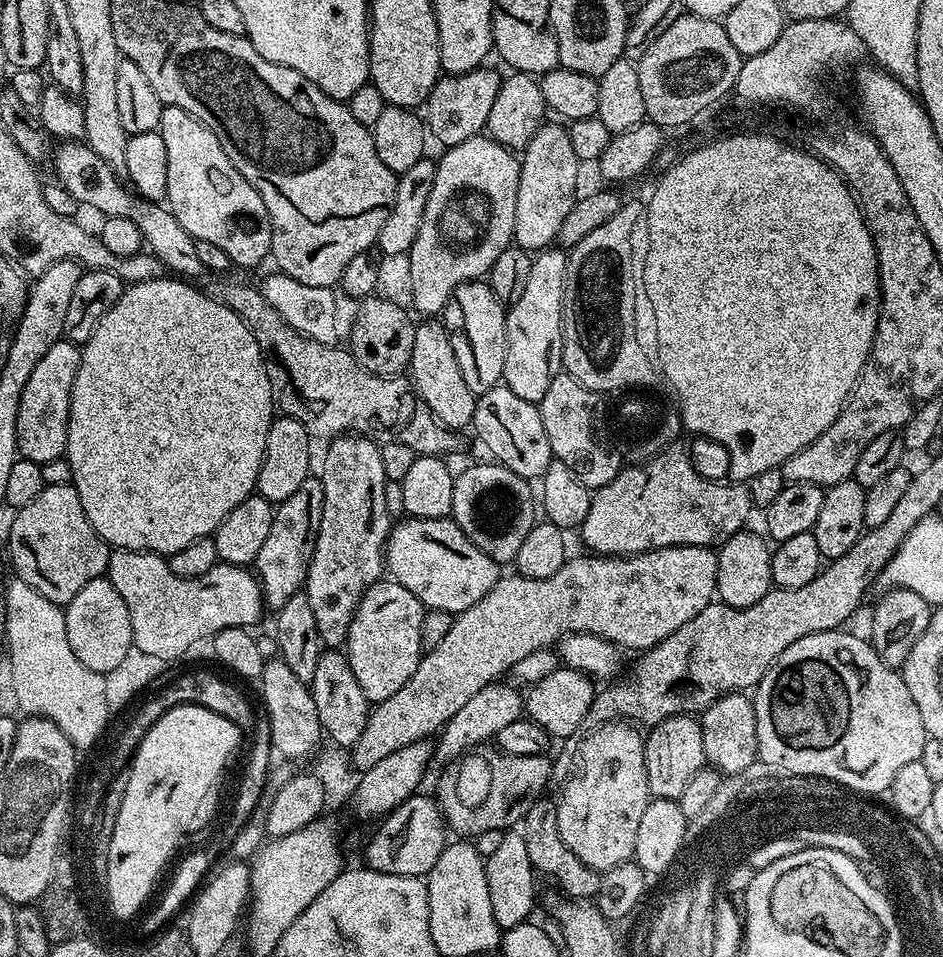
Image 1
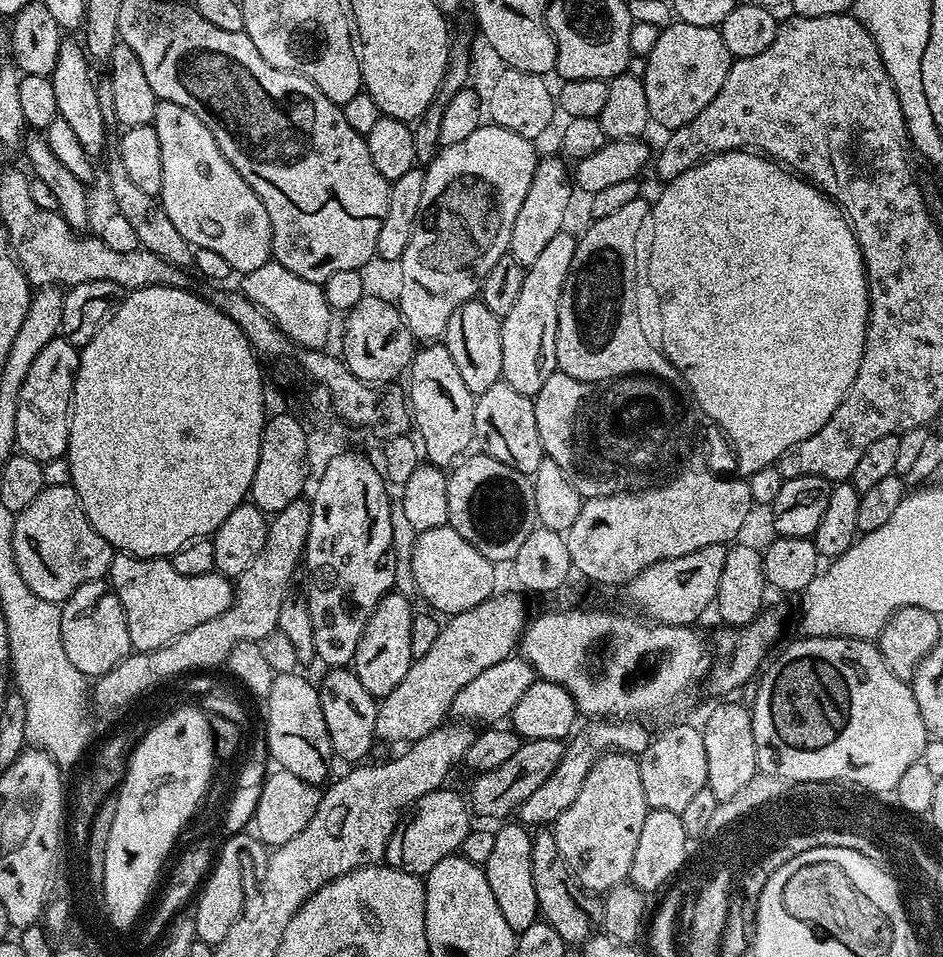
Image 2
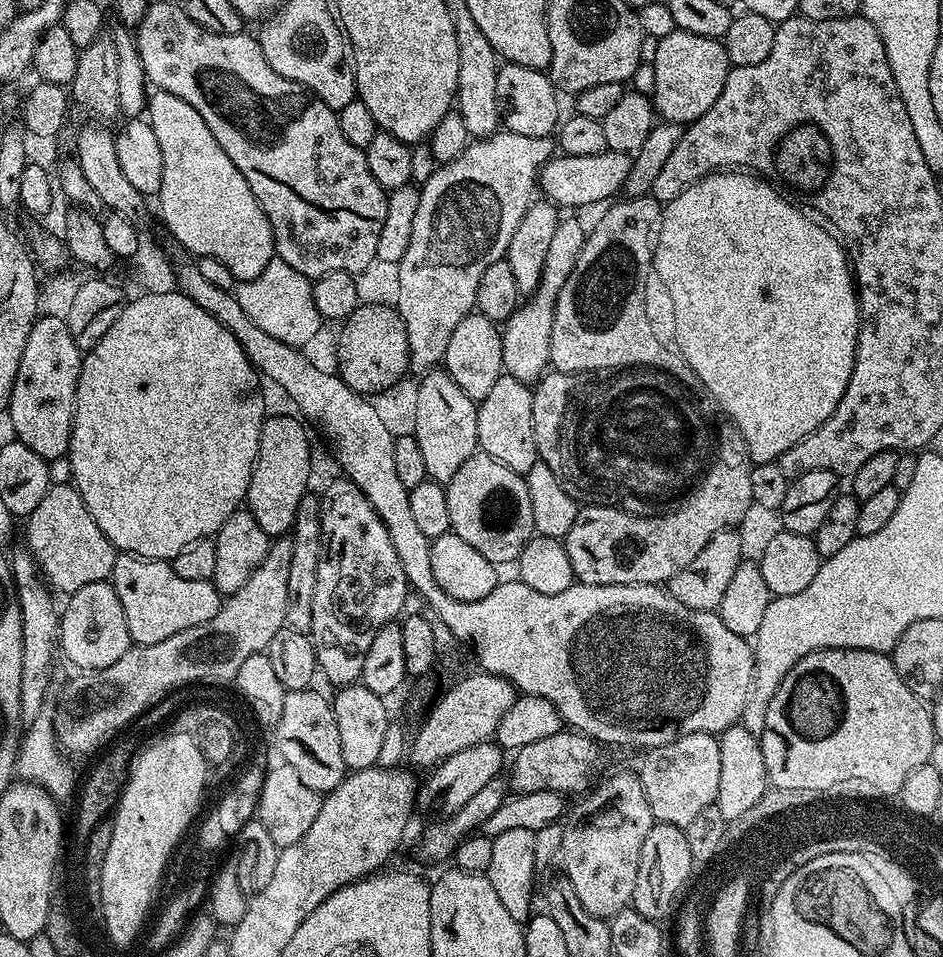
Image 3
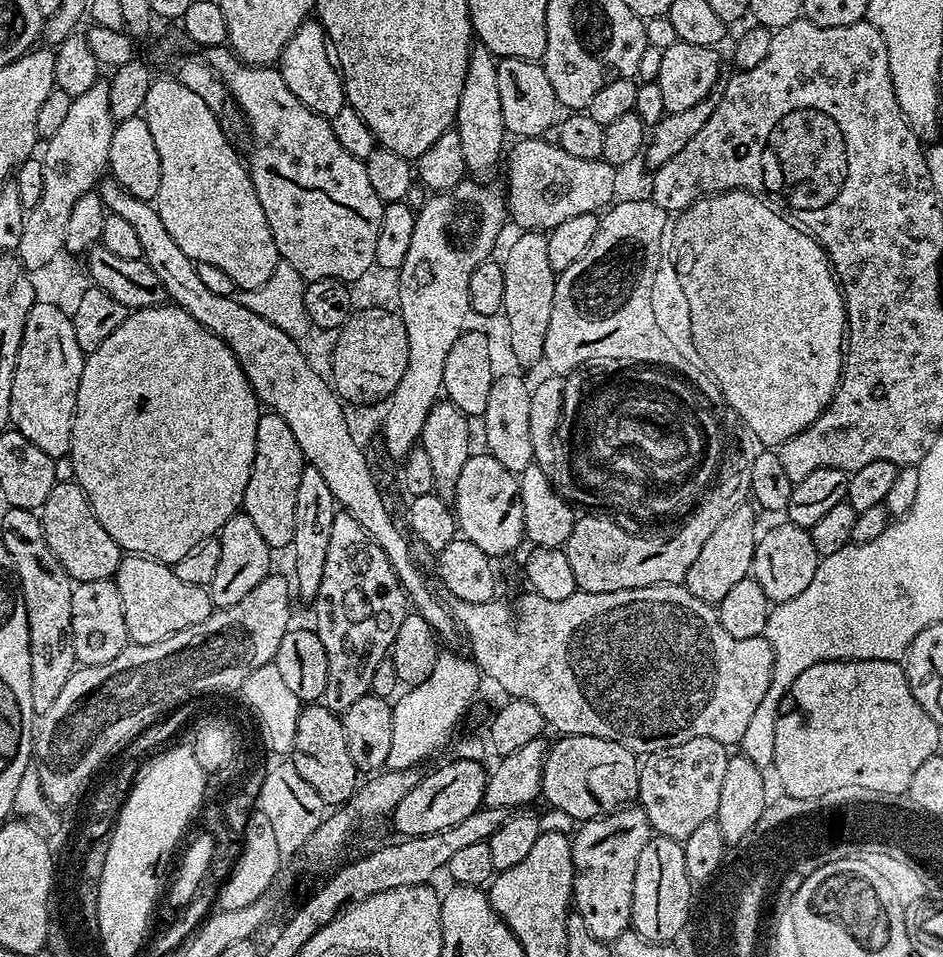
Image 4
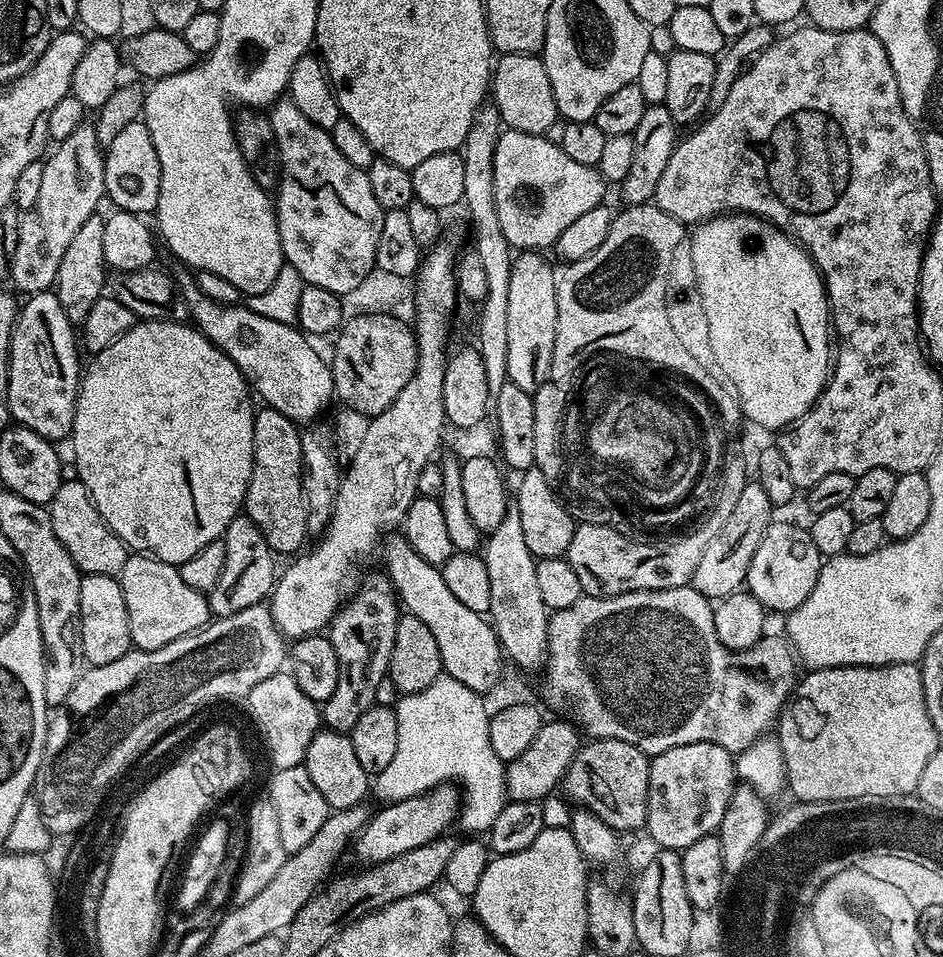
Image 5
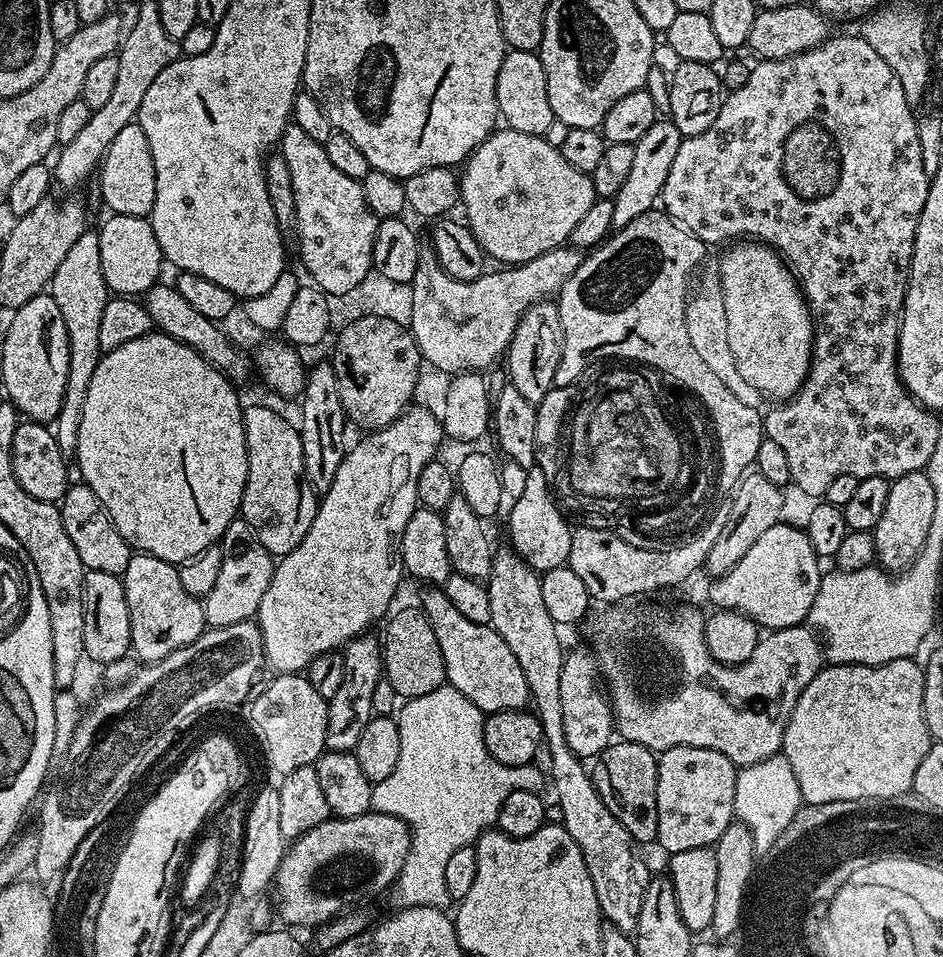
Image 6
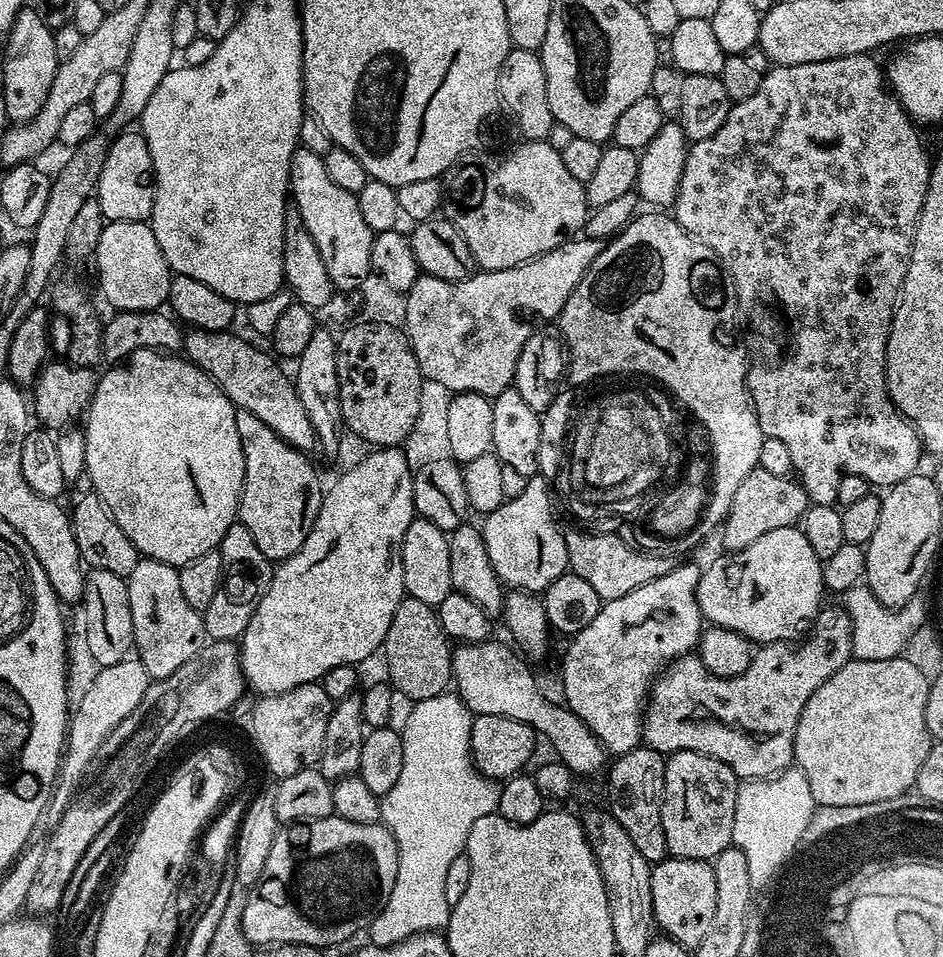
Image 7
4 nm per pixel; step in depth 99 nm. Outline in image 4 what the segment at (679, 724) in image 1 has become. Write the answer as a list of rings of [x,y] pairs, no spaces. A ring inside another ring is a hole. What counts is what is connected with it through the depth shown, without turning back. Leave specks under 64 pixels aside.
[[[690,738],[690,742],[649,752],[643,757],[638,804],[655,835],[682,842],[702,822],[715,817],[729,755],[726,745],[714,742],[714,738]]]

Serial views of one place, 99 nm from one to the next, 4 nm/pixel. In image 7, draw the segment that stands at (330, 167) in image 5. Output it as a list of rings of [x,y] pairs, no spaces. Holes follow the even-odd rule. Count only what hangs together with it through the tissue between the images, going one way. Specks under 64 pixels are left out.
[[[303,146],[297,147],[292,156],[288,182],[294,207],[302,214],[302,222],[306,222],[306,230],[310,230],[314,246],[318,246],[318,254],[322,254],[322,266],[326,266],[333,289],[344,294],[355,293],[372,272],[370,250],[374,235],[362,218],[362,210],[358,210],[356,193],[334,186],[330,174],[326,174],[324,157]]]

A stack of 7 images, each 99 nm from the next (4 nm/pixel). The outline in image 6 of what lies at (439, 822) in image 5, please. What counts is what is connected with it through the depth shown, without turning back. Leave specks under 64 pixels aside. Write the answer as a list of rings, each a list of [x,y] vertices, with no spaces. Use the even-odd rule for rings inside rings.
[[[370,810],[361,816],[354,818],[346,818],[345,820],[339,818],[329,818],[322,821],[318,826],[314,826],[310,830],[306,830],[306,834],[302,834],[294,841],[287,845],[284,857],[282,858],[278,870],[276,871],[276,878],[274,881],[274,892],[276,888],[276,904],[274,903],[275,911],[288,924],[297,924],[300,928],[309,928],[315,930],[322,924],[328,924],[338,916],[343,916],[345,912],[355,909],[363,900],[368,900],[371,896],[376,896],[379,892],[387,893],[392,885],[396,882],[396,875],[402,870],[404,859],[408,856],[410,850],[410,842],[412,841],[412,832],[408,829],[408,824],[402,822],[402,818],[394,818],[390,814],[382,814],[381,812]]]

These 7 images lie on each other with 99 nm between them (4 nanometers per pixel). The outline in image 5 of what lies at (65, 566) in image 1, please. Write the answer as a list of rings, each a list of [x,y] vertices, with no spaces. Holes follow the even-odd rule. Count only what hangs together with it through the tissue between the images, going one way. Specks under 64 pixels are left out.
[[[80,479],[64,482],[58,486],[57,493],[47,505],[47,509],[58,542],[66,546],[66,554],[74,558],[76,567],[81,573],[89,576],[102,574],[119,577],[122,566],[126,566],[128,561],[130,549],[115,536],[110,526],[106,526],[102,514],[98,514],[98,506],[94,506],[90,498],[90,490],[86,490],[86,486]]]

